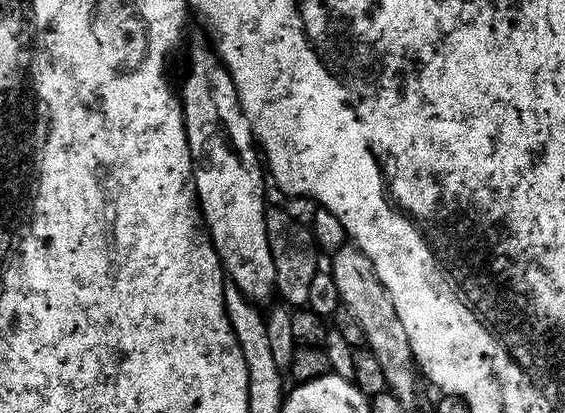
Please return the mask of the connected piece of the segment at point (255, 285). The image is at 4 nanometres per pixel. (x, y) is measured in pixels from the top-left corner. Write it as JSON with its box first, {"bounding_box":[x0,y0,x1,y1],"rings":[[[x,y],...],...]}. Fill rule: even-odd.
{"bounding_box":[187,112,277,302],"rings":[[[242,112],[239,116],[239,124],[233,124],[233,130],[229,128],[229,124],[219,124],[217,134],[187,136],[187,141],[191,147],[197,204],[201,209],[202,217],[204,214],[207,218],[205,227],[211,234],[211,240],[215,243],[215,249],[221,258],[230,283],[240,288],[252,302],[267,300],[271,295],[274,297],[277,292],[277,266],[273,262],[273,250],[269,246],[267,233],[268,181],[265,179],[265,164],[261,159],[261,152],[257,147],[255,132],[251,128],[249,118]]]}

